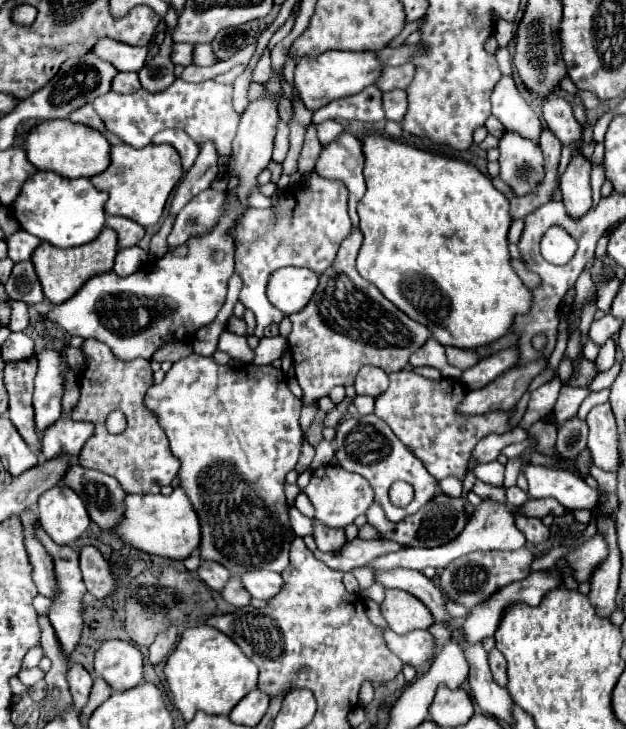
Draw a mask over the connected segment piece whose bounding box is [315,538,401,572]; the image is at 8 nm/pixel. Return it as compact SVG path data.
M353 538L347 540L345 546L341 546L341 550L337 552L321 552L315 550L317 558L323 560L329 568L333 570L341 570L341 572L349 572L357 566L365 566L367 562L371 562L373 558L387 554L387 552L395 552L401 546L389 540L361 540L361 538Z

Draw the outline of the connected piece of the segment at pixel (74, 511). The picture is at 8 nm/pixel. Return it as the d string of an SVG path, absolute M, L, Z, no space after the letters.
M63 482L39 498L39 522L55 544L73 544L91 524L85 504Z

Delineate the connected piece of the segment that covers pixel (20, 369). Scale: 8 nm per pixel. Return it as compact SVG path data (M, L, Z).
M33 354L29 360L21 360L17 364L5 364L5 386L9 392L9 420L15 424L23 440L39 448L41 446L41 434L37 434L33 424L33 380L37 374L37 354Z

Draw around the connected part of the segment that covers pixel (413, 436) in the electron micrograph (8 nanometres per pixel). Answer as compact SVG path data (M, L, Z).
M395 372L389 374L389 388L375 398L375 414L383 418L397 438L425 464L435 480L443 480L445 476L465 478L465 470L471 458L475 444L491 432L503 434L511 430L509 416L511 412L489 412L485 416L461 416L457 406L465 398L467 390L459 380L427 380L417 376L415 372Z

